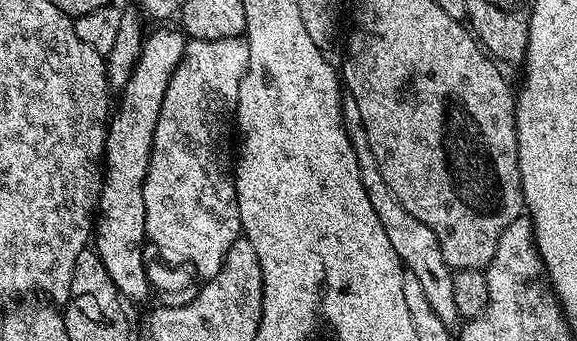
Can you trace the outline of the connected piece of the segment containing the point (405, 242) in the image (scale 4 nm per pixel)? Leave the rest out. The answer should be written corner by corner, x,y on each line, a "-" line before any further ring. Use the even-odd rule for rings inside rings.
349,93
344,94
342,100
342,116
344,127
350,136
350,144
358,156
358,172
362,176
362,188
366,188
366,196
370,196
370,208
378,212
378,220
386,228
386,236
390,236
390,244
394,244
394,252
398,252
400,262
405,271
417,277
418,284
422,284
422,292
426,300
430,300
430,308
438,312
438,320
449,324
455,323
460,318
458,304
454,304
454,284
452,283
453,271
449,270
446,260
442,256
442,248
438,244
438,236
418,220
418,216
410,216
406,208
390,192
390,184
382,180
382,172
378,168
378,160
374,160
374,152
370,152
370,140
366,136
366,124
362,124
362,112
358,108
358,100

